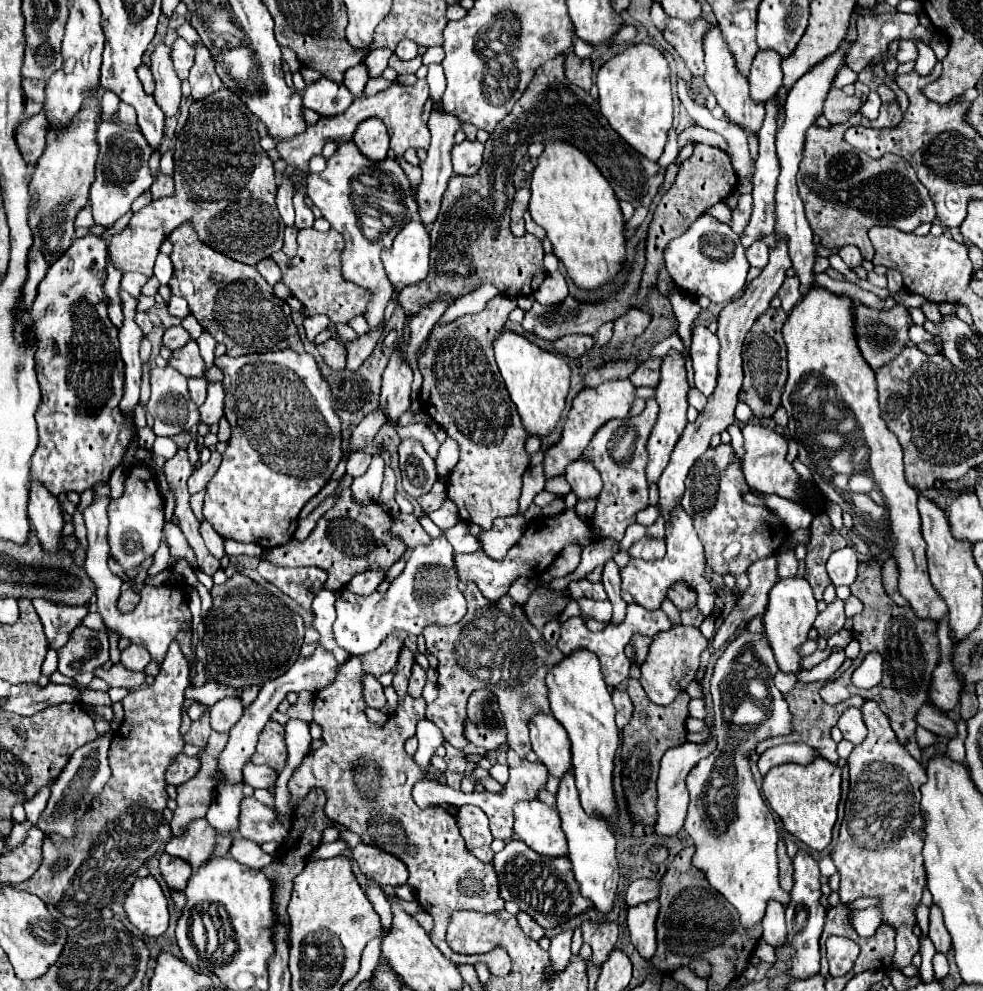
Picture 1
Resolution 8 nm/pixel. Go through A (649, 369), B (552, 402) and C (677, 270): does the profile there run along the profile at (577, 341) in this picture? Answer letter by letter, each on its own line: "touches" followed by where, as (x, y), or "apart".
A: apart
B: touches (560, 355)
C: apart

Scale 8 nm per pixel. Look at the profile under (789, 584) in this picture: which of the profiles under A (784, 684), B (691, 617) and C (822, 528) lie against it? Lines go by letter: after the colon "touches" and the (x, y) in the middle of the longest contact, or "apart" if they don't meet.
A: touches (787, 672)
B: apart
C: touches (810, 588)

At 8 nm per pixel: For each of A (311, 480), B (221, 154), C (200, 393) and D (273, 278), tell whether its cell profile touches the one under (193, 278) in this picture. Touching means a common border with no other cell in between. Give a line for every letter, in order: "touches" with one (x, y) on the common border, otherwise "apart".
A: touches (265, 352)
B: touches (208, 245)
C: apart
D: touches (262, 276)

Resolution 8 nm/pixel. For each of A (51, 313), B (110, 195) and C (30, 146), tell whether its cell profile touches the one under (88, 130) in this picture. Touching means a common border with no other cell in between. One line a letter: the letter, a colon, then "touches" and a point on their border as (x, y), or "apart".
A: touches (46, 273)
B: touches (95, 161)
C: touches (42, 151)

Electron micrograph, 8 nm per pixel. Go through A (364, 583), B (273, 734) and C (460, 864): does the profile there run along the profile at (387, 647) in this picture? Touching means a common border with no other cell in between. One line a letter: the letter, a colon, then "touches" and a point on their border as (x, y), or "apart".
A: apart
B: apart
C: touches (362, 665)

